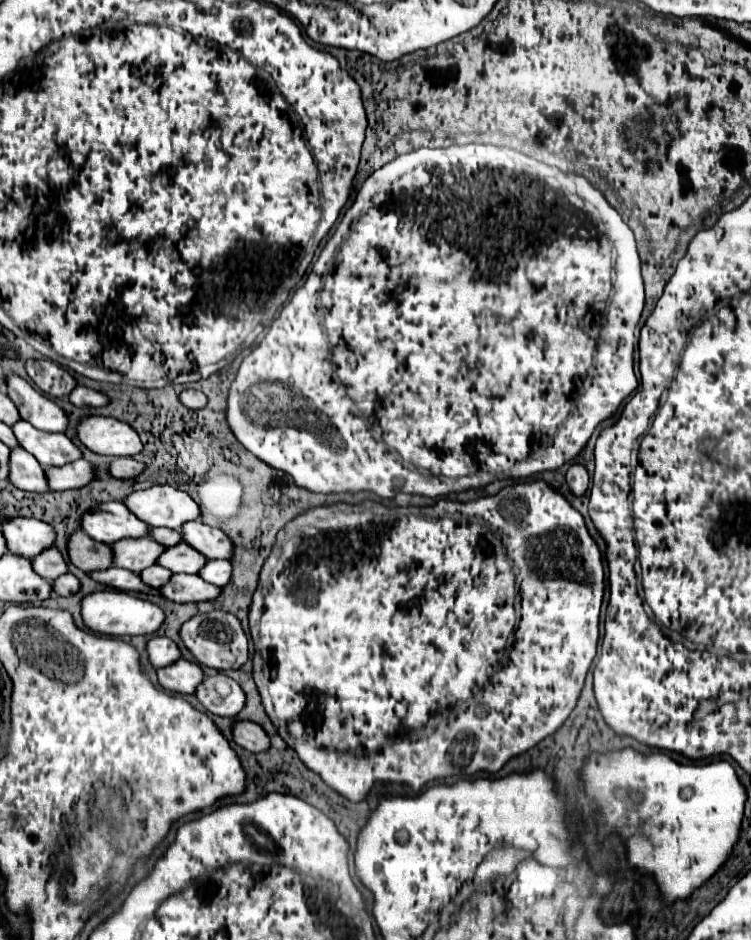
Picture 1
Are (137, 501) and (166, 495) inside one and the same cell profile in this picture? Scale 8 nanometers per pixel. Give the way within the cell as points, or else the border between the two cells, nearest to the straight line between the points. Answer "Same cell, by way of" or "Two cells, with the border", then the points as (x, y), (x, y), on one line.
Same cell, by way of (152, 504)

